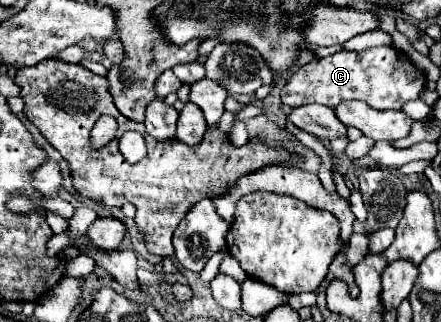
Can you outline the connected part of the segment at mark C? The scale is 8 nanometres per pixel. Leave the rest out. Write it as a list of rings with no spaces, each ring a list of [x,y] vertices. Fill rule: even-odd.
[[[375,47],[359,53],[341,51],[329,57],[313,59],[307,65],[299,67],[281,89],[281,103],[289,107],[321,103],[335,109],[343,101],[357,99],[381,111],[401,109],[407,101],[419,97],[423,91],[423,79],[425,75],[397,49]]]

